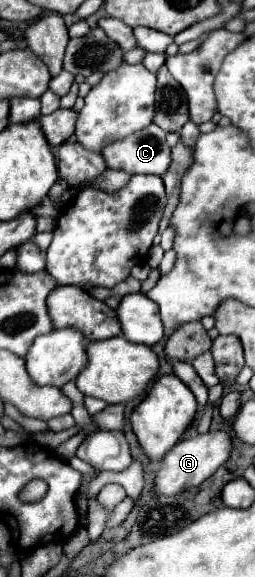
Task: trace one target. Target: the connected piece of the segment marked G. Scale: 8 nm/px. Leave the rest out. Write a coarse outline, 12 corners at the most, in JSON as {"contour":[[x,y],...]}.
{"contour":[[225,432],[181,440],[161,460],[153,490],[199,486],[231,454]]}

